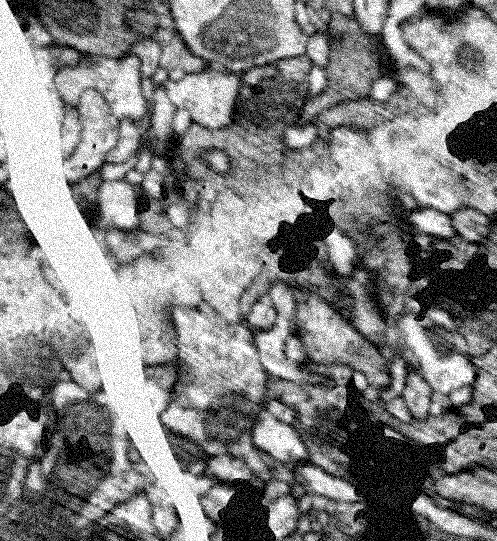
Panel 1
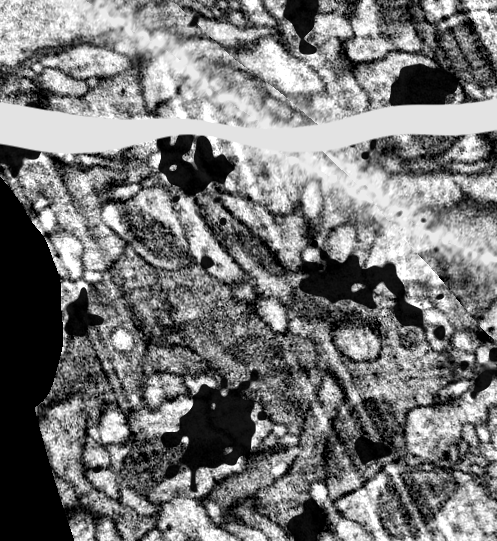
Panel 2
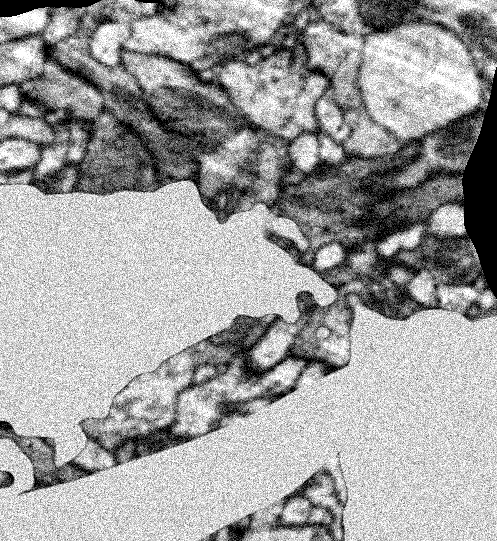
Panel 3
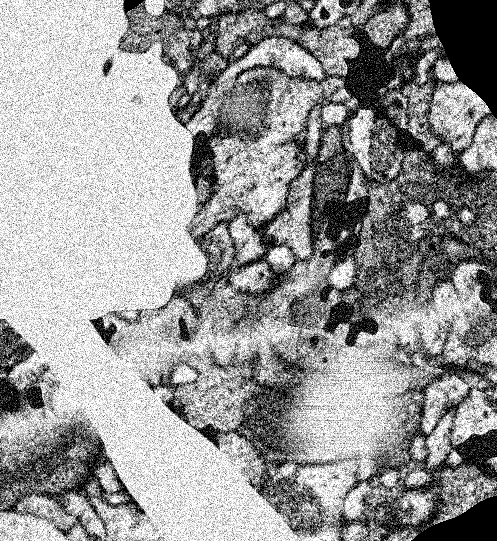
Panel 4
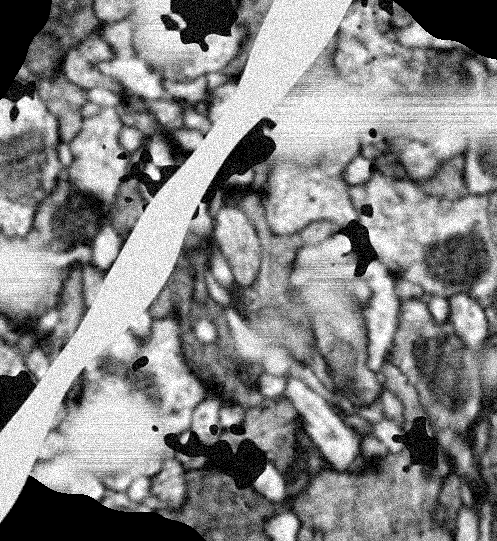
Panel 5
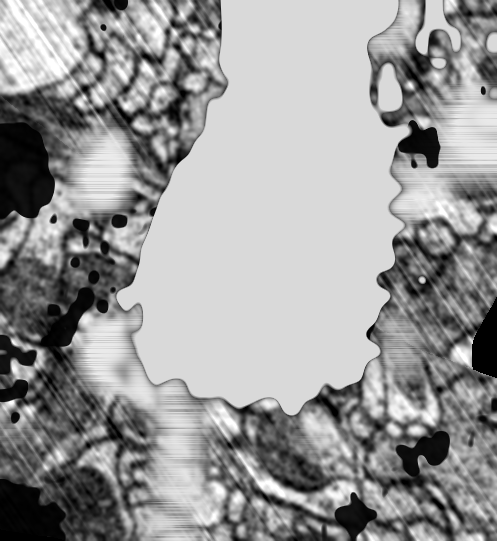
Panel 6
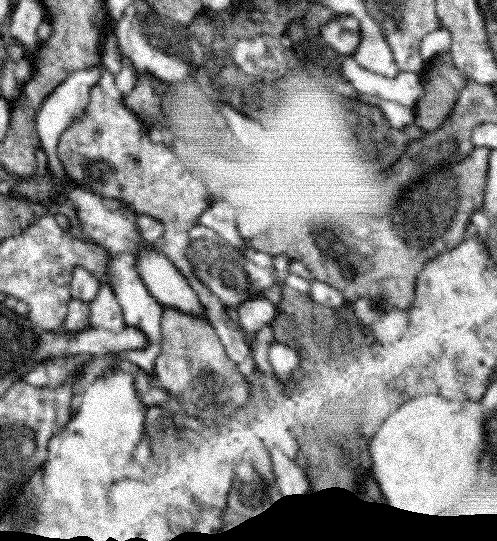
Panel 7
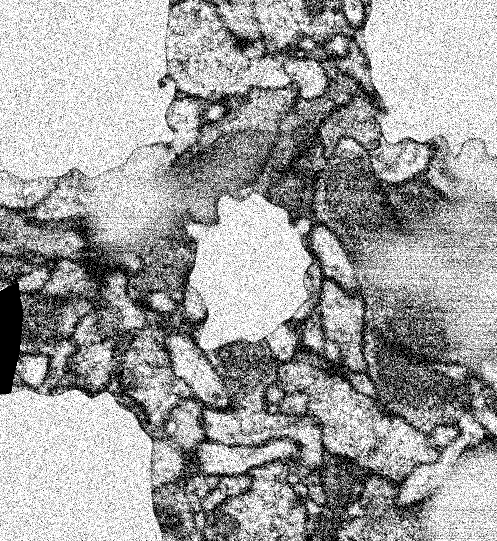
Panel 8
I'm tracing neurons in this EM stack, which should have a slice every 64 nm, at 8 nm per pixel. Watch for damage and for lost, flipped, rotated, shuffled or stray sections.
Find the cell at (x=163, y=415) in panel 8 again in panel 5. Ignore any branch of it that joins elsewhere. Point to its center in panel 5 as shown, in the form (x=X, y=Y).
(x=422, y=136)

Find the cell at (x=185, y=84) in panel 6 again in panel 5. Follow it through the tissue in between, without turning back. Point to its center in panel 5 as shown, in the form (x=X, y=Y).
(x=132, y=138)

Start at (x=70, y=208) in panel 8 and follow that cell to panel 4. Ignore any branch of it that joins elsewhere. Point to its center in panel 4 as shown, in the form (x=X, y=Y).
(x=52, y=508)

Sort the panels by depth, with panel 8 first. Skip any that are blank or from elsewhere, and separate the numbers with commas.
8, 3, 7, 4, 2, 6, 1, 5

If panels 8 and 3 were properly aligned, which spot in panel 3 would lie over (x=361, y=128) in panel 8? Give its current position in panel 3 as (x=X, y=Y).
(x=60, y=91)

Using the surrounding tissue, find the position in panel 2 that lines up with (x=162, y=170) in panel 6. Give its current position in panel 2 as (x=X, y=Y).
(x=430, y=308)

